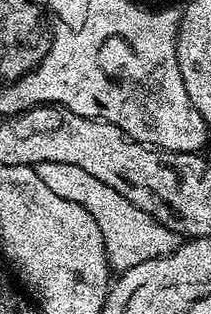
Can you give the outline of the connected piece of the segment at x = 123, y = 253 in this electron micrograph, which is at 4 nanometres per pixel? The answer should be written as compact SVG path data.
M46 162L37 167L39 175L45 180L46 186L56 196L65 200L73 200L73 204L81 204L93 220L97 220L97 228L101 228L101 236L107 253L107 265L112 271L122 272L129 268L137 268L137 264L145 264L145 260L157 260L161 256L174 252L177 235L165 224L161 224L149 212L137 208L121 196L114 188L109 188L102 180L97 180L85 168L77 168L77 164L57 164Z

